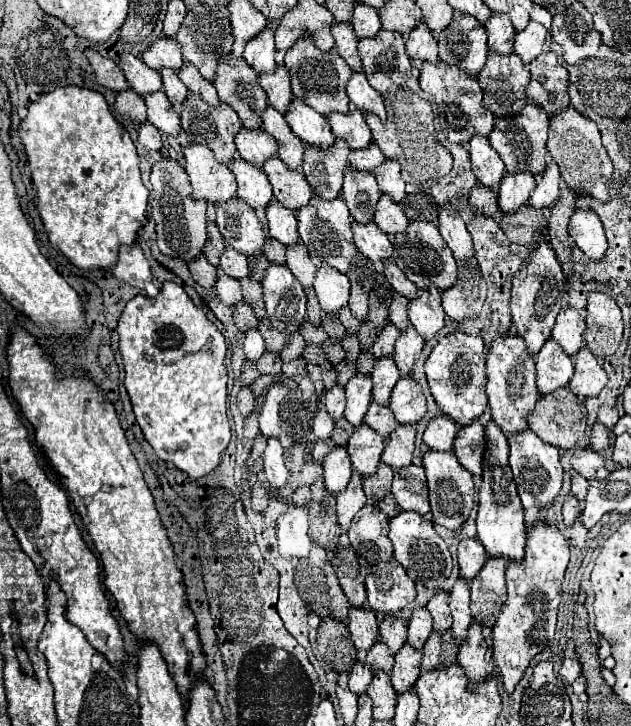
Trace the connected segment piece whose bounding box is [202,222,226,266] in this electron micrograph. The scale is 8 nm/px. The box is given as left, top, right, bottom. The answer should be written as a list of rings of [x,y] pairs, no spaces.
[[[208,222],[208,240],[202,250],[206,260],[214,266],[220,266],[220,254],[224,252],[224,248],[226,248],[226,244],[224,244],[224,238],[222,238],[216,222]]]

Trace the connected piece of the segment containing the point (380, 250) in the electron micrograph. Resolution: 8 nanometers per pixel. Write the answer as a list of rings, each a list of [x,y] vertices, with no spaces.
[[[352,224],[352,232],[354,232],[354,244],[358,246],[358,250],[372,262],[384,262],[392,258],[392,244],[388,240],[388,236],[374,224]]]

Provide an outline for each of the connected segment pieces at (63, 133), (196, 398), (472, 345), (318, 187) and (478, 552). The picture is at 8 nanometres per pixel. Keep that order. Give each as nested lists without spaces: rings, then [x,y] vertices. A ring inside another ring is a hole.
[[[62,86],[42,94],[40,100],[28,106],[28,114],[20,122],[18,134],[28,156],[30,178],[38,192],[36,208],[50,244],[78,268],[96,270],[114,266],[118,246],[134,244],[136,232],[146,220],[148,188],[140,180],[136,146],[130,134],[110,114],[104,96],[78,86]]]
[[[164,282],[156,298],[136,296],[126,302],[118,320],[118,350],[122,354],[126,378],[124,386],[130,394],[136,422],[140,424],[148,444],[164,462],[172,462],[178,470],[186,472],[190,480],[210,474],[224,448],[230,442],[230,424],[226,414],[226,340],[206,314],[192,304],[184,288],[176,282]]]
[[[454,332],[444,336],[434,346],[428,356],[424,370],[428,378],[430,392],[438,404],[438,408],[452,418],[460,426],[472,424],[480,418],[488,406],[486,402],[486,358],[484,358],[484,342],[476,336],[468,336],[462,332]]]
[[[336,140],[336,146],[324,154],[322,150],[312,150],[312,146],[304,152],[304,176],[312,186],[314,194],[324,200],[334,200],[340,196],[344,170],[348,168],[350,148],[344,140]]]
[[[464,540],[458,546],[458,564],[460,564],[460,576],[470,582],[476,578],[476,574],[486,564],[488,556],[484,554],[484,548],[476,540]]]

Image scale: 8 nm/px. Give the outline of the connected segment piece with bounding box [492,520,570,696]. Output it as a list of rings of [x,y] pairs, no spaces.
[[[538,520],[536,526],[528,528],[524,562],[520,566],[512,566],[510,562],[506,568],[508,600],[498,616],[496,626],[492,628],[492,658],[498,668],[502,688],[510,696],[514,694],[514,688],[522,680],[532,658],[546,650],[554,640],[556,614],[562,594],[560,586],[568,558],[568,542],[560,530]]]

